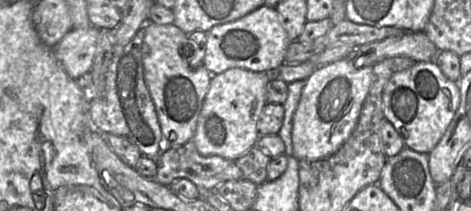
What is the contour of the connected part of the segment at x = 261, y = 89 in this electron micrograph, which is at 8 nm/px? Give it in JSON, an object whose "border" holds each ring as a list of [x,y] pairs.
{"border":[[[230,68],[220,74],[211,75],[192,138],[201,155],[216,155],[236,161],[249,149],[257,146],[260,137],[258,120],[267,104],[266,87],[269,81],[269,73],[242,68]]]}

